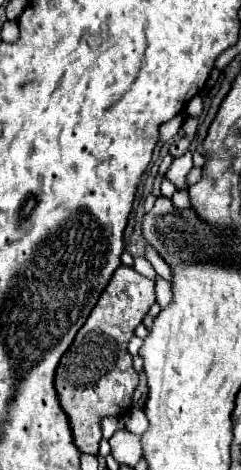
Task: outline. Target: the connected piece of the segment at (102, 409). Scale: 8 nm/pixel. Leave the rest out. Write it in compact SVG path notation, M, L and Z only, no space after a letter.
M120 266L98 298L94 312L76 334L68 352L62 356L56 370L56 390L62 408L70 418L76 446L84 454L98 454L102 418L126 414L132 406L132 394L140 376L132 368L132 356L126 348L134 336L134 328L142 322L154 302L154 280L138 274L130 266Z

